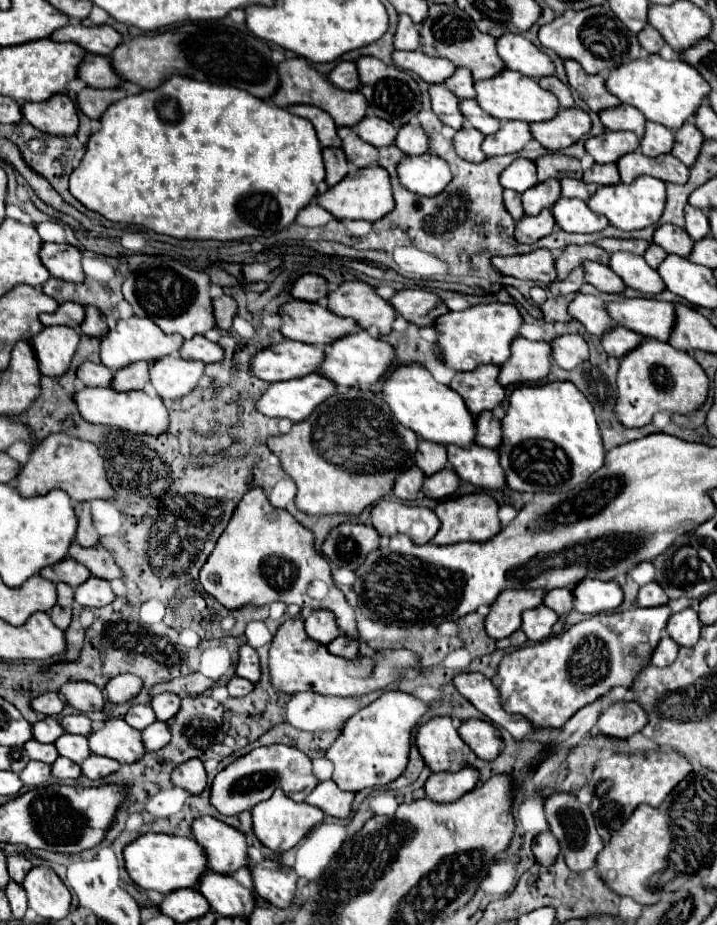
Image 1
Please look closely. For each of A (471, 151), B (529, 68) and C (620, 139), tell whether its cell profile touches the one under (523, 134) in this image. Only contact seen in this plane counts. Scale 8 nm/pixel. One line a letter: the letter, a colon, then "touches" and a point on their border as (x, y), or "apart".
A: touches (481, 147)
B: apart
C: apart

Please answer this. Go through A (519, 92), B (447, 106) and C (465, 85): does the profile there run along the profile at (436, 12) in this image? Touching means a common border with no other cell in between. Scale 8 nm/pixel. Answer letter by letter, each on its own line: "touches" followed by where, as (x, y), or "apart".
A: touches (491, 78)
B: apart
C: touches (470, 71)

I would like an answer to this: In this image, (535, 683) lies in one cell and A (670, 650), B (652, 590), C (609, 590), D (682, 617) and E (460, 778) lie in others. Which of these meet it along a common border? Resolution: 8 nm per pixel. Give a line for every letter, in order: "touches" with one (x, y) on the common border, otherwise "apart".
A: touches (654, 650)
B: touches (651, 606)
C: touches (603, 612)
D: touches (667, 620)
E: apart

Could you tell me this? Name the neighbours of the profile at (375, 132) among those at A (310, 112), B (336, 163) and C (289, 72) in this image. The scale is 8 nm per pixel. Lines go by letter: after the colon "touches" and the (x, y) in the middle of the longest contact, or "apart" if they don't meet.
A: apart
B: apart
C: touches (361, 120)

